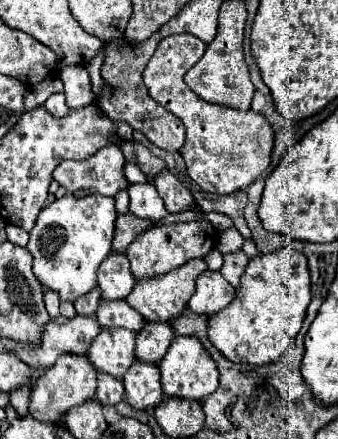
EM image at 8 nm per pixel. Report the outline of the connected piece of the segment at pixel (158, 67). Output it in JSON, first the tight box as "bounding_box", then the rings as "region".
{"bounding_box":[144,35,274,193],"region":[[[194,35],[166,37],[144,71],[144,83],[152,99],[178,115],[186,127],[186,143],[182,157],[186,171],[208,193],[236,193],[252,185],[270,165],[270,153],[274,147],[274,129],[262,113],[252,109],[238,111],[226,105],[216,105],[198,97],[186,83],[184,75],[200,61],[206,45]]]}

